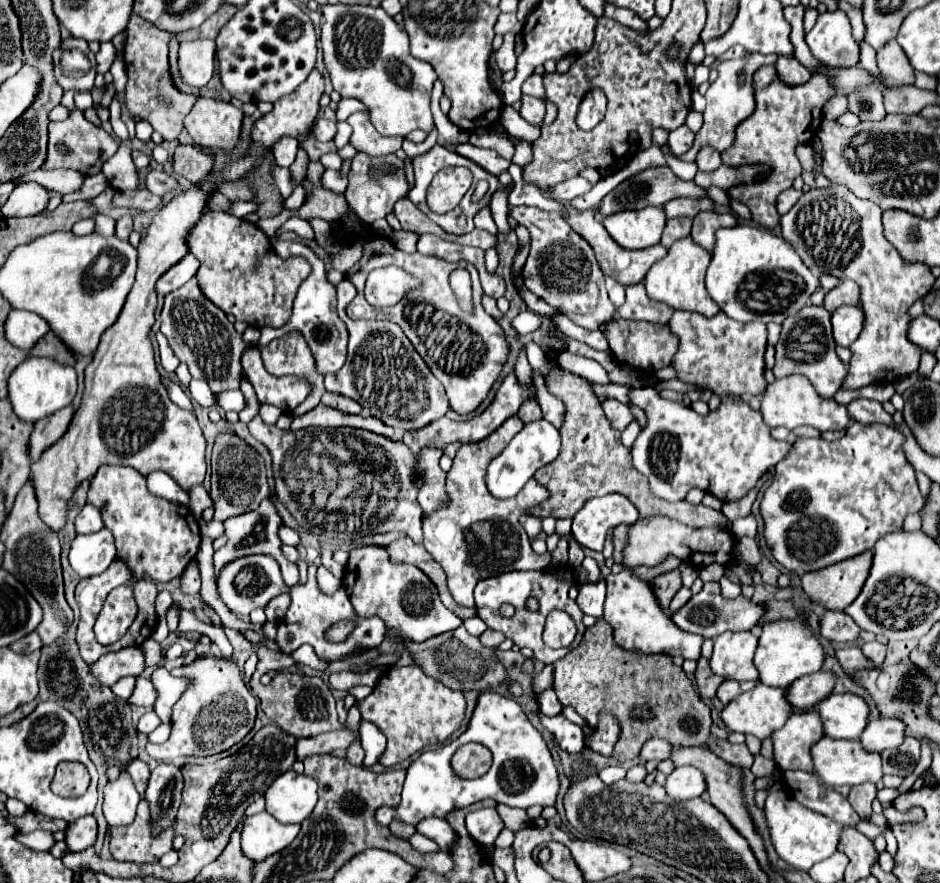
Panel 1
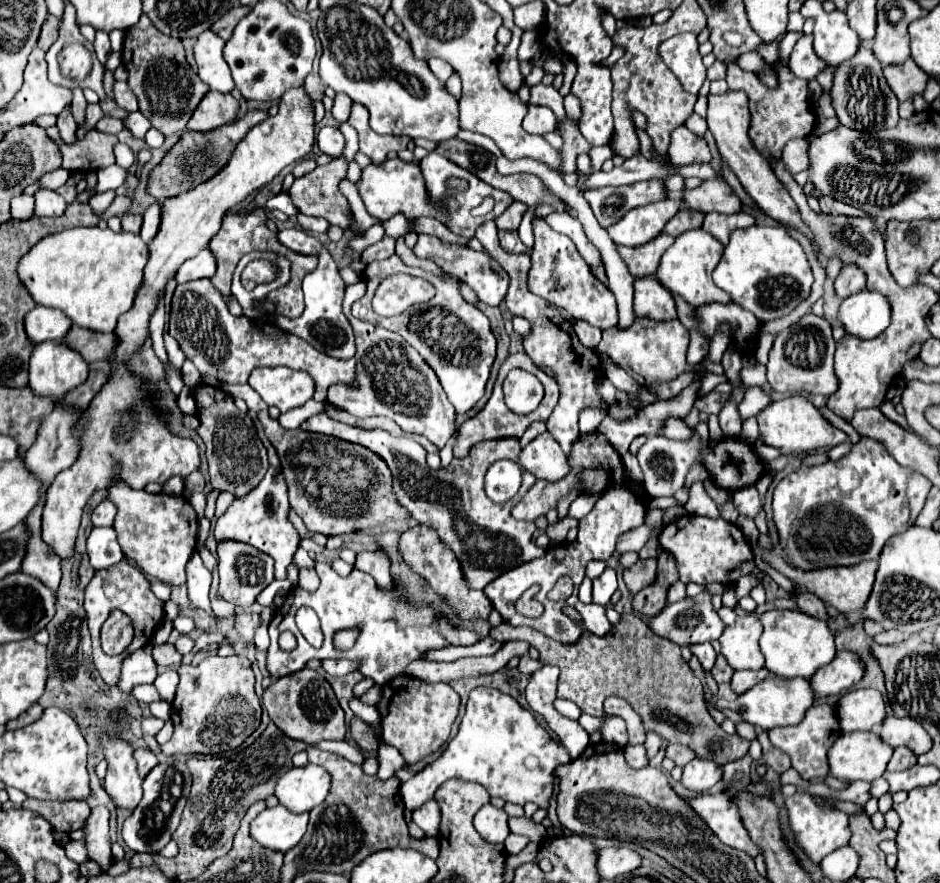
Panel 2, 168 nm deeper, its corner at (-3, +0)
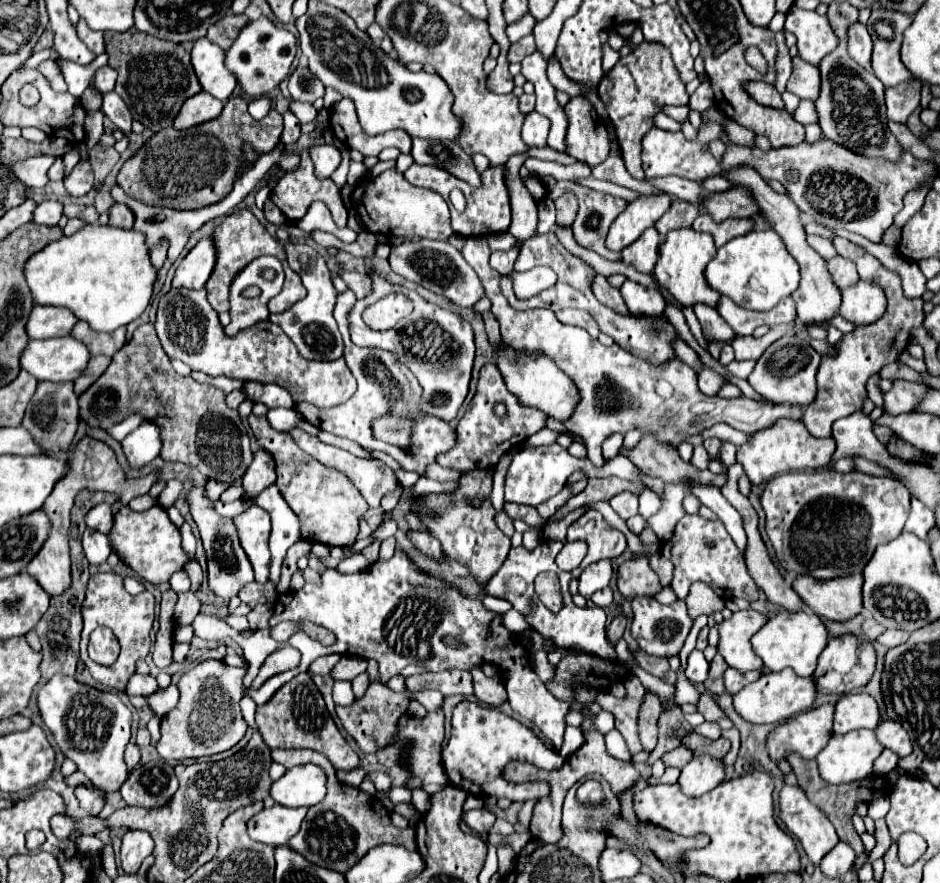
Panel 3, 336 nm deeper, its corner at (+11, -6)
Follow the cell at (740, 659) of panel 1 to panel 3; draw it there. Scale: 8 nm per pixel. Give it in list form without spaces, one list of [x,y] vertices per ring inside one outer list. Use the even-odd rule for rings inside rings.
[[[740,610],[734,612],[728,620],[722,620],[718,624],[718,654],[724,656],[726,664],[730,668],[736,668],[740,672],[758,670],[762,666],[762,660],[754,654],[750,646],[750,638],[758,632],[760,626],[764,626],[768,616],[756,612],[756,610]]]

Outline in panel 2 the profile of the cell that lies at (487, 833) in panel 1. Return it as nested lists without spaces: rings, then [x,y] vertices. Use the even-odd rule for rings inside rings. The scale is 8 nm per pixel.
[[[486,804],[476,812],[474,828],[488,842],[504,842],[504,838],[510,834],[508,814],[500,808],[494,808],[492,804]]]

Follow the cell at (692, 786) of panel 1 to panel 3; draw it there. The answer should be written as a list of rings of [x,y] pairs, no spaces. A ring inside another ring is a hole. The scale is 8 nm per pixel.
[[[694,756],[680,772],[678,784],[686,796],[702,796],[724,780],[722,760],[710,756]]]

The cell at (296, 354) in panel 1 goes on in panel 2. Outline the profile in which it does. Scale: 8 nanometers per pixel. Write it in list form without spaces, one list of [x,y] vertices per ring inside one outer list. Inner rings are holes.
[[[206,278],[176,286],[168,334],[178,340],[200,374],[212,374],[224,384],[244,384],[250,372],[260,366],[288,366],[292,370],[304,370],[316,380],[313,399],[318,402],[326,400],[326,390],[334,384],[350,386],[354,378],[356,386],[356,360],[338,360],[318,352],[308,342],[280,330],[276,324],[272,326],[264,320],[258,324],[246,316],[232,316],[220,290]]]

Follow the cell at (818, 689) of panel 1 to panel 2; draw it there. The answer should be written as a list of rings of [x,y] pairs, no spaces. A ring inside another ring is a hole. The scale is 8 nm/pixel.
[[[842,650],[836,654],[834,662],[822,666],[822,670],[818,670],[814,678],[810,678],[810,684],[816,698],[842,694],[848,692],[856,682],[860,682],[864,672],[866,664],[862,662],[862,658],[850,650]]]

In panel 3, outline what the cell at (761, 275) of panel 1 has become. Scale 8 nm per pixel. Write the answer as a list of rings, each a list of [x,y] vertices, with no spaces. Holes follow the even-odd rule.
[[[774,230],[748,232],[732,238],[706,266],[706,282],[712,290],[728,296],[748,310],[772,310],[782,298],[790,296],[800,282],[800,268],[796,260],[784,250],[780,236]]]

